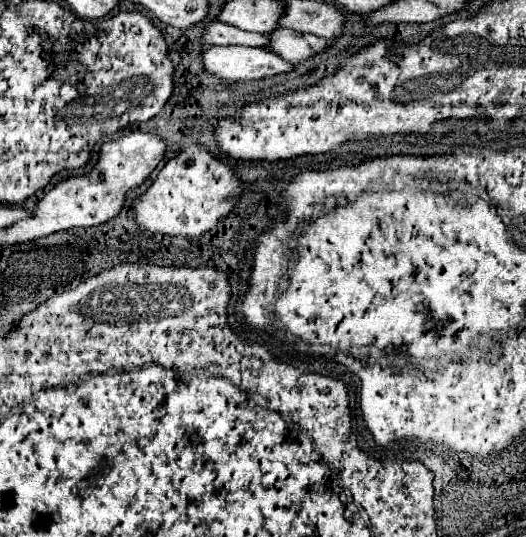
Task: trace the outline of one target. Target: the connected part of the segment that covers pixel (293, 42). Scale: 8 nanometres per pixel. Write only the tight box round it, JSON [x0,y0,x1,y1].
[264,29,326,63]

